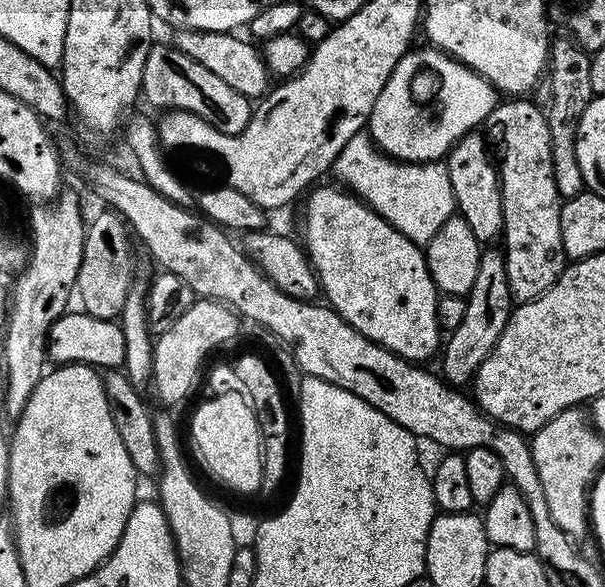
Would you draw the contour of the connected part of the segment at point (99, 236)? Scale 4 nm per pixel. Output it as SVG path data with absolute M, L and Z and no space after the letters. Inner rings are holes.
M114 211L99 213L90 218L86 226L87 234L83 240L81 271L77 271L75 293L80 301L82 312L97 319L114 321L125 307L125 299L133 287L131 276L135 273L135 257L131 254L133 237L122 215Z

